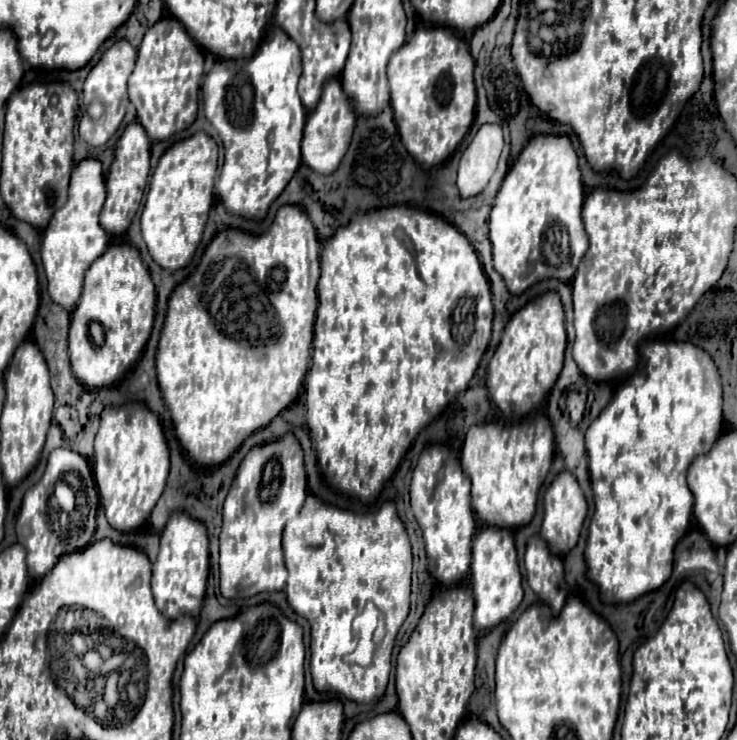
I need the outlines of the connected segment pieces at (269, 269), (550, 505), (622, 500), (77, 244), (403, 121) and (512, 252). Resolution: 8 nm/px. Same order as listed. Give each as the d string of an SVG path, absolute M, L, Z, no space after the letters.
M285 204L279 208L271 228L263 234L249 234L249 232L241 232L241 230L233 230L233 228L217 232L215 238L211 240L211 244L205 248L195 272L171 292L165 324L163 324L157 346L157 381L161 394L165 398L165 404L171 410L175 434L177 434L181 446L187 450L187 454L195 462L207 464L207 466L225 462L243 444L243 440L247 436L251 436L255 430L267 426L281 410L285 410L297 398L303 378L309 369L309 358L311 358L313 324L315 324L315 312L317 312L317 282L319 282L317 230L313 228L313 222L309 220L309 216L303 208L297 208L295 204Z
M565 470L559 472L559 476L545 490L543 508L545 508L545 518L541 524L541 536L545 538L545 542L549 544L553 554L565 556L577 544L583 520L587 516L585 496L581 496L581 488L577 488L577 480L573 480L573 476L569 476L569 472L565 472Z
M659 338L643 342L639 346L635 372L623 382L585 434L595 496L595 514L589 526L585 562L589 578L601 590L603 602L631 602L657 590L671 576L673 548L685 534L693 510L693 494L685 474L695 456L711 450L721 434L721 426L721 382L711 356L691 342Z
M85 158L75 164L71 172L71 184L69 184L69 200L67 204L53 214L53 220L43 230L43 242L41 242L41 260L43 270L47 276L47 290L55 304L73 310L83 286L83 276L91 262L99 258L107 244L109 244L109 232L101 228L101 208L105 204L105 178L101 170L101 162L93 158Z
M417 28L413 36L391 56L387 78L395 124L407 152L423 166L445 162L463 136L475 114L475 60L469 46L451 28Z
M533 136L501 182L489 216L493 264L511 294L521 294L537 280L559 278L569 282L575 276L589 248L581 220L583 198L577 154L569 136Z

